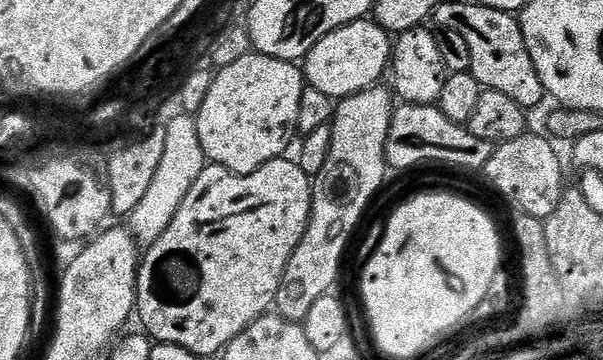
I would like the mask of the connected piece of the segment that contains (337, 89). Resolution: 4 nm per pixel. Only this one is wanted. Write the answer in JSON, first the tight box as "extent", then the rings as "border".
{"extent":[302,20,393,99],"border":[[[375,20],[352,21],[330,31],[309,51],[302,62],[307,88],[322,91],[334,99],[343,99],[381,84],[380,76],[387,74],[392,60],[393,38]]]}

